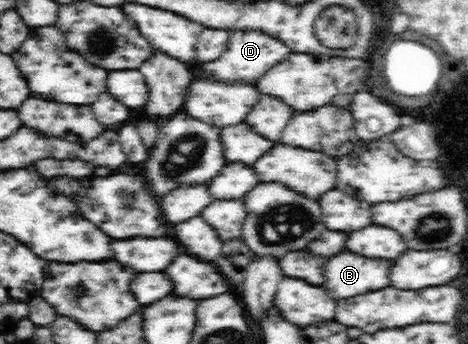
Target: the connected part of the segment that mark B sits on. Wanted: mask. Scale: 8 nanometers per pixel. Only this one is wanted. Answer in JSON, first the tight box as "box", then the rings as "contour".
{"box":[325,253,393,300],"contour":[[[339,253],[325,267],[325,289],[336,300],[349,299],[391,286],[393,259],[361,257],[358,253]]]}

